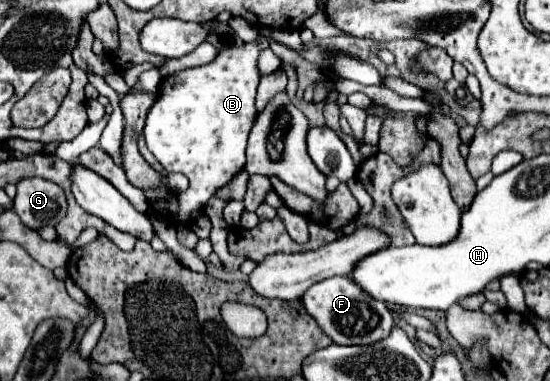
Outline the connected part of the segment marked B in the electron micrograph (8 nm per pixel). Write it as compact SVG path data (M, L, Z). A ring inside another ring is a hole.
M245 44L245 48L229 46L221 50L213 62L197 68L187 68L179 74L161 80L159 98L147 114L145 142L167 172L181 172L189 178L189 188L177 196L179 208L175 214L175 226L189 228L191 214L201 210L207 200L215 194L215 190L225 186L245 166L247 136L257 116L255 92L261 78L257 72L257 56L259 48L255 44Z

